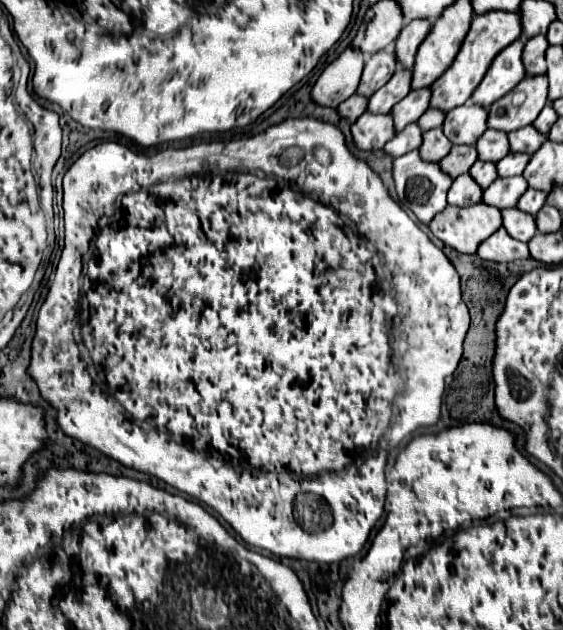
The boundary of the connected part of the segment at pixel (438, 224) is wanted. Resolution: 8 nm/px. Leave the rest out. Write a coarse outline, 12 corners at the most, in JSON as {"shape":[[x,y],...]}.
{"shape":[[487,203],[447,205],[429,229],[473,255],[501,227]]}

